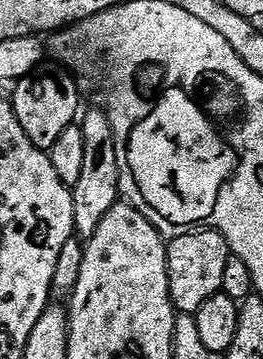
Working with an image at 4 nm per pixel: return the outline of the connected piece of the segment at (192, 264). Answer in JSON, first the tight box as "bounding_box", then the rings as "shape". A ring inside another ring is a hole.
{"bounding_box":[167,229,230,315],"shape":[[[201,229],[167,240],[168,280],[172,306],[180,315],[196,315],[210,297],[221,294],[222,273],[230,258],[228,242],[216,231]]]}

